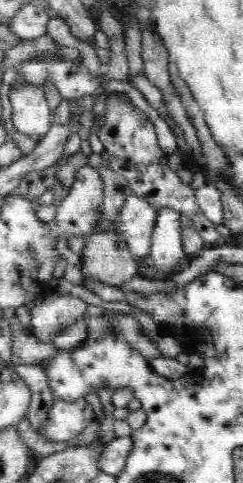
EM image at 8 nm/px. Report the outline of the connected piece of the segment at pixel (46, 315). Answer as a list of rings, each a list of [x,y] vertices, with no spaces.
[[[65,293],[45,297],[30,311],[32,337],[41,343],[51,342],[69,323],[85,318],[87,306],[83,299]]]

